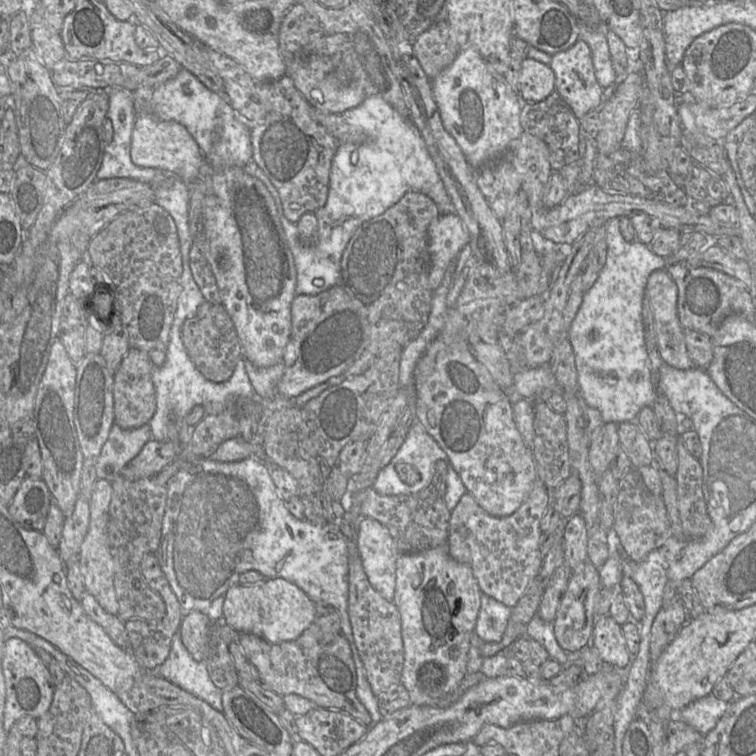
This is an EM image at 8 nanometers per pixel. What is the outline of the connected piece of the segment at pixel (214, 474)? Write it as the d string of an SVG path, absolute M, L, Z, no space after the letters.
M255 457L233 461L220 462L208 458L198 458L189 461L172 476L167 485L166 509L162 524L160 544L155 551L160 567L165 574L173 592L175 593L183 612L198 611L206 613L212 602L219 596L225 595L227 590L239 584L239 576L249 570L260 572L266 578L283 578L294 583L303 590L315 604L327 604L335 608L341 619L341 635L349 642L352 651L358 651L354 642L352 627L348 613L348 546L347 537L340 527L328 521L325 525L314 525L305 519L295 518L286 508L285 501L280 497L275 483L262 461Z

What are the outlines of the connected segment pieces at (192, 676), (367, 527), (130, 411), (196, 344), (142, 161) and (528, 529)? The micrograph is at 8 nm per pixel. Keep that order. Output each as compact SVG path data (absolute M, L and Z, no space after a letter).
M179 632L175 633L170 654L157 668L157 673L171 683L222 712L222 690L211 680L205 660L195 661L184 646Z
M362 518L358 526L357 545L369 583L384 599L393 602L396 588L396 561L400 551L389 530L374 518Z
M130 348L114 373L113 398L115 423L123 429L135 429L149 424L156 409L155 387L152 381L153 364L148 355Z
M222 303L212 305L203 318L187 318L182 325L182 341L195 367L204 377L215 383L228 380L243 357L243 348L233 322Z
M141 113L136 116L131 138L130 157L136 166L157 168L177 176L189 186L189 191L204 162L200 147L182 124L160 120L153 113Z
M537 478L527 499L510 516L495 517L488 514L470 493L465 493L451 511L446 542L448 553L454 560L471 567L482 594L513 608L526 591L529 583L538 576L544 559L539 547L543 534L540 522L551 503L551 493L545 484Z

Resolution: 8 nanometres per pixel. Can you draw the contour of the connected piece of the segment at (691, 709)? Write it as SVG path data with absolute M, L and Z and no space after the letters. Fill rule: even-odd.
M710 693L681 709L679 718L706 736L727 712L730 703L718 700Z

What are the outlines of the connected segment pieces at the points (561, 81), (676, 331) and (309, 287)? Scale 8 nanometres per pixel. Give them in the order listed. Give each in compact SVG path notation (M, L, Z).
M578 39L568 49L553 54L549 67L555 75L555 90L575 114L578 121L590 110L601 108L604 88L596 79L590 49L583 40Z
M666 268L652 272L647 283L647 295L654 314L655 331L659 355L664 363L677 369L688 370L696 365L688 354L685 329L681 325L677 311L678 288Z
M377 96L366 97L358 107L341 114L349 123L361 127L368 134L369 142L361 145L340 143L336 150L331 164L327 201L323 207L315 212L318 227L317 242L314 245L303 246L298 238L296 223L284 217L281 218L297 270L296 295L316 295L338 285L340 282L340 260L356 230L364 222L384 213L407 192L420 192L430 197L438 206L441 214L455 212L454 205L437 172L426 143L410 119L400 115L384 99Z

